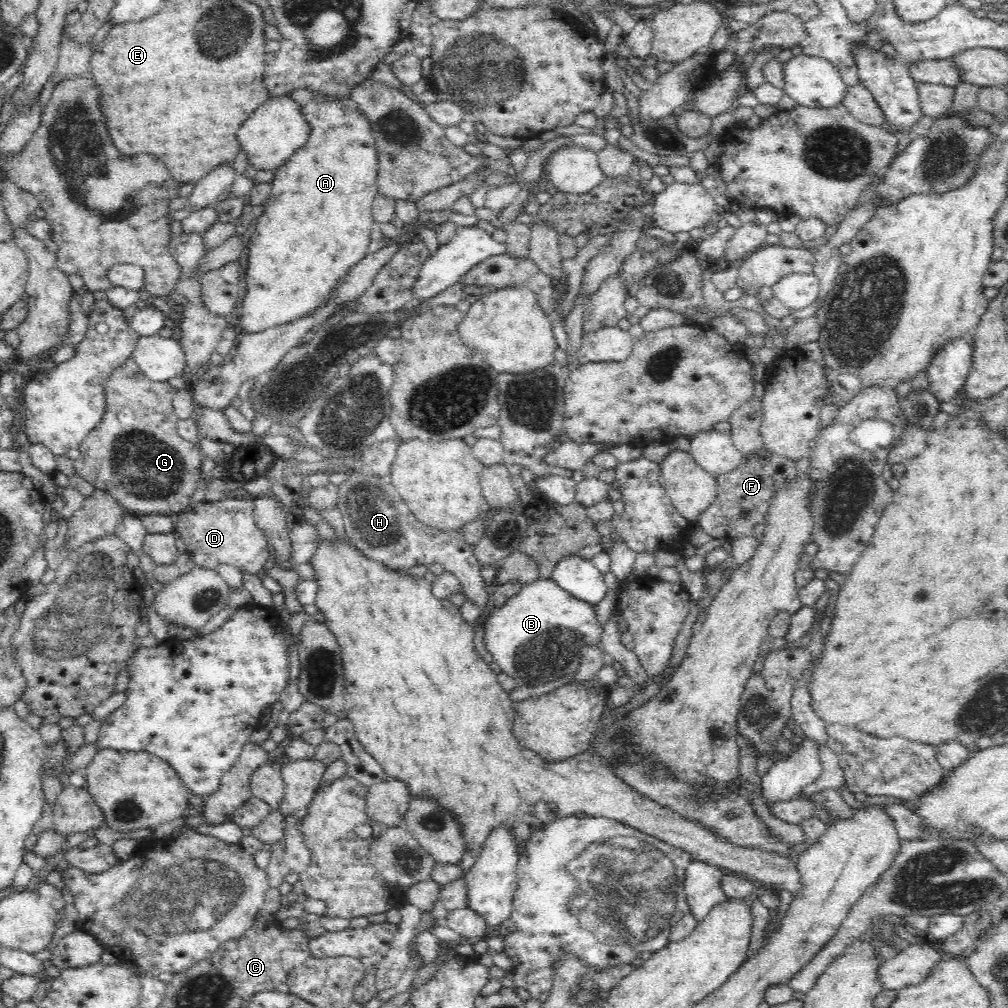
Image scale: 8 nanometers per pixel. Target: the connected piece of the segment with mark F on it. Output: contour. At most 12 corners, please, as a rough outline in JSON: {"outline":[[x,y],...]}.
{"outline":[[764,446],[715,477],[698,523],[715,538],[750,536],[799,461]]}

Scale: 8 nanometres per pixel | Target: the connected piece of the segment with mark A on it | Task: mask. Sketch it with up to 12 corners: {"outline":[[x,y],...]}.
{"outline":[[316,92],[276,170],[235,321],[326,304],[368,255],[379,160],[351,100]]}

